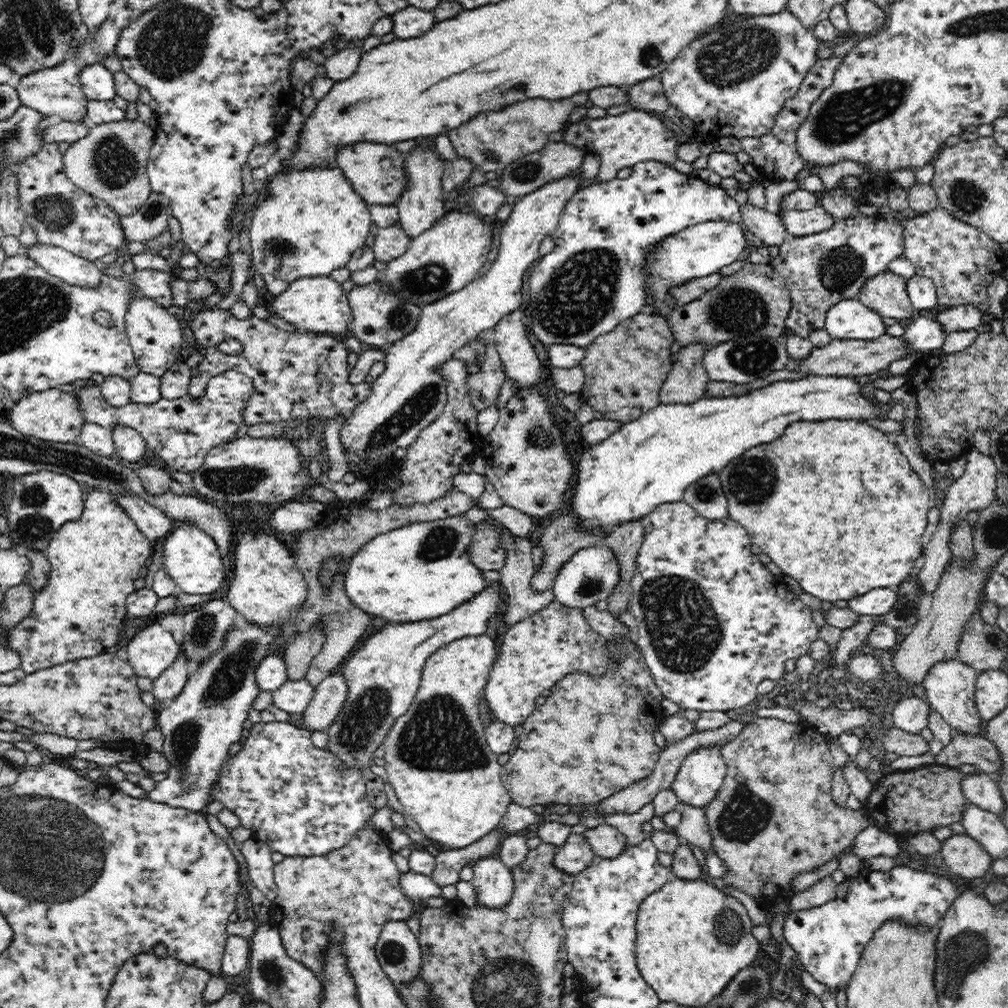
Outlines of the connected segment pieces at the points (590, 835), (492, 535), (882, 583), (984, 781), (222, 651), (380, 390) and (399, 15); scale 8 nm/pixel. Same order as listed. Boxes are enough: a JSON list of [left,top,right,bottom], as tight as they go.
[[581,820,627,857],[468,520,505,572],[718,417,930,606],[961,772,1004,815],[147,622,283,814],[340,154,601,458],[390,5,437,39]]

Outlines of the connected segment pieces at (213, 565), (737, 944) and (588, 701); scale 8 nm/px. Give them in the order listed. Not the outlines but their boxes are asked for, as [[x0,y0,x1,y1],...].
[[163,524,224,594],[635,879,760,1007],[501,638,666,807]]

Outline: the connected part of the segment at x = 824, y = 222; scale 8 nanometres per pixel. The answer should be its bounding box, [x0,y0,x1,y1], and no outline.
[780,206,834,237]

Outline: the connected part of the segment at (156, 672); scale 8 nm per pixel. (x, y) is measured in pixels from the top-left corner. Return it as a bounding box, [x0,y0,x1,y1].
[125,623,180,680]

